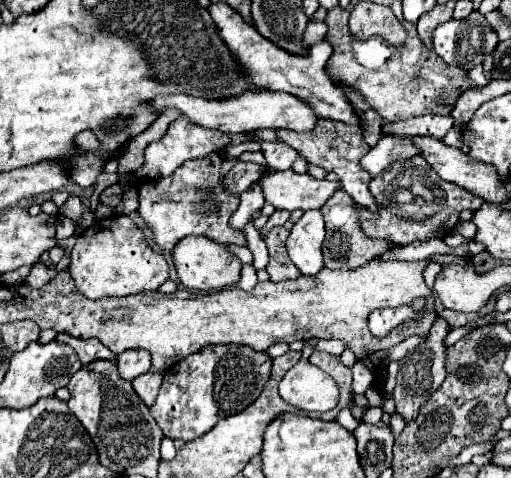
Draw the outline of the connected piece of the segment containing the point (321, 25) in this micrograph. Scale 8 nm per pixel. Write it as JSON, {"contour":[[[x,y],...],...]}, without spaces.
{"contour":[[[309,20],[307,28],[305,28],[305,32],[303,32],[303,46],[305,46],[305,50],[311,50],[311,46],[313,46],[315,42],[323,40],[325,32],[327,32],[327,26],[325,26],[325,22]]]}

